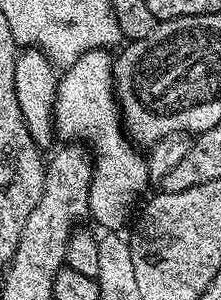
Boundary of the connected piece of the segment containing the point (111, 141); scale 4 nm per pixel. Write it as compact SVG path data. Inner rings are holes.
M93 50L59 77L58 95L54 101L54 133L59 139L63 138L63 143L85 144L92 148L94 175L88 196L89 217L92 222L94 218L95 227L103 226L103 231L122 232L131 225L143 201L142 193L151 189L152 183L146 154L131 143L123 127L118 99L112 93L113 72L111 51Z

